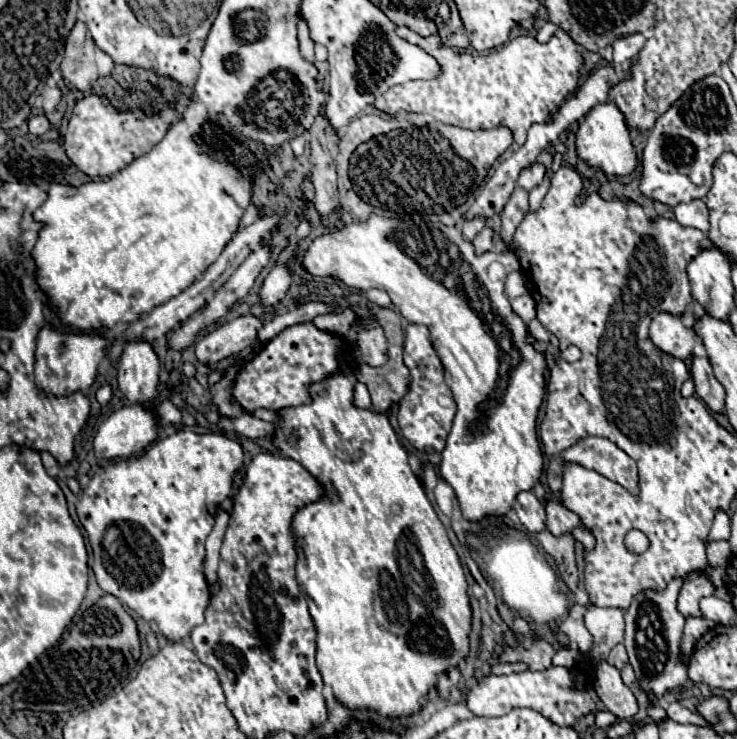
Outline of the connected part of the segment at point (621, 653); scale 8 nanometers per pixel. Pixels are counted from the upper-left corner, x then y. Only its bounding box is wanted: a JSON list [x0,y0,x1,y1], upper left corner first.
[607,644,627,670]

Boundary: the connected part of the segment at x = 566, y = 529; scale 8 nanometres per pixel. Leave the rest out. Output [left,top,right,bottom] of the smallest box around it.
[545,500,583,536]

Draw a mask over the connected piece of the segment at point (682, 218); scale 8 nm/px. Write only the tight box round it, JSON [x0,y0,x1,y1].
[673,200,709,232]

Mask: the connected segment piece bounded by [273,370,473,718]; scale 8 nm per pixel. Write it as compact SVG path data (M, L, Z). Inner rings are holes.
M341 370L339 374L327 378L327 380L321 384L321 388L313 394L313 402L311 402L311 404L303 404L303 406L297 406L297 408L283 408L283 410L279 410L279 412L281 412L281 420L279 420L279 430L277 430L275 436L273 436L273 444L275 444L283 454L287 454L289 458L301 462L301 464L329 490L329 494L325 494L319 502L307 504L307 506L301 508L301 510L295 514L295 518L293 518L293 530L295 530L295 534L297 534L297 542L295 543L295 549L297 550L297 581L301 591L307 596L309 612L311 612L311 618L313 618L315 628L317 628L317 668L319 668L319 672L321 672L321 676L323 676L323 682L325 682L327 686L331 686L335 698L337 698L343 706L347 706L347 708L351 708L351 710L365 710L365 708L369 708L369 710L375 710L377 714L381 714L383 718L401 718L401 716L417 714L417 712L421 710L421 698L425 698L427 692L437 686L439 674L449 672L451 666L457 666L457 664L469 654L469 634L471 634L471 618L473 618L473 612L471 612L469 594L467 594L467 586L469 586L469 584L467 584L463 566L461 566L461 562L459 562L459 556L457 556L455 548L451 546L449 536L447 536L447 532L445 532L441 520L437 518L437 514L435 514L435 510L433 510L433 504L429 502L429 498L427 498L427 494L425 494L425 490L423 490L423 486L419 484L417 476L413 474L413 470L411 470L411 466L409 466L409 456L407 456L405 448L399 444L397 434L395 434L393 426L389 424L389 418L387 418L387 416L377 414L377 412L373 412L373 410L361 410L361 408L355 408L355 406L353 406L353 386L355 386L355 382L357 382L357 380L355 380L355 374L353 374L351 370ZM393 506L399 506L399 512L393 512Z

